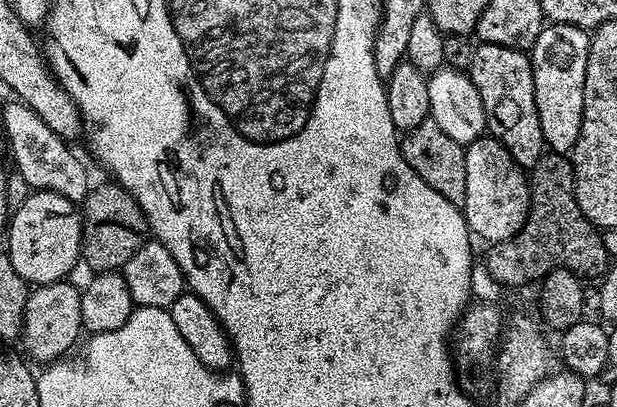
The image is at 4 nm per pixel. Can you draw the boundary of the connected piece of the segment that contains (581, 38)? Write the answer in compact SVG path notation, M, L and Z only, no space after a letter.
M548 23L530 50L538 123L542 123L545 146L553 153L571 154L572 148L578 143L582 127L589 40L589 34L576 25Z

